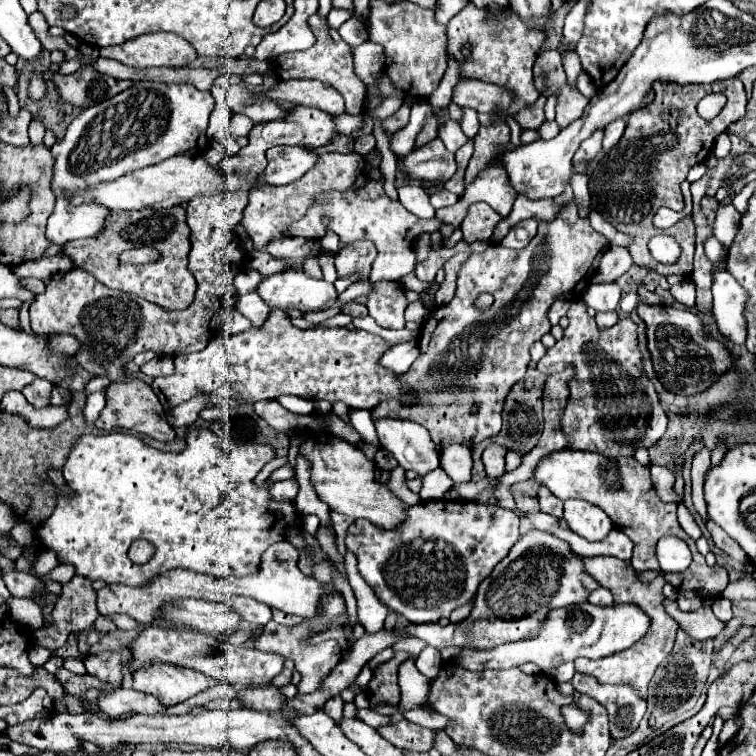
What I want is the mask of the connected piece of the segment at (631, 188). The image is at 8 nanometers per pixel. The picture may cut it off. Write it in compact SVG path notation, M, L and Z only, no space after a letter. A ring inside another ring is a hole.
M740 79L734 81L734 91L726 91L728 97L724 109L712 119L706 121L696 113L698 101L708 91L694 91L694 85L656 85L656 97L650 105L634 111L628 115L628 125L618 141L618 145L600 155L596 159L596 165L590 173L590 197L592 207L618 231L624 231L628 235L634 235L634 243L628 247L632 259L636 265L648 267L658 271L660 275L686 275L692 271L692 255L694 255L694 235L688 241L680 243L680 257L672 265L658 263L650 251L648 241L654 237L652 231L652 217L660 207L670 207L674 211L684 209L684 197L680 191L680 183L686 179L686 173L692 165L704 163L714 147L714 139L726 131L726 127L732 121L738 121L746 113L746 93ZM682 91L682 93L676 93Z

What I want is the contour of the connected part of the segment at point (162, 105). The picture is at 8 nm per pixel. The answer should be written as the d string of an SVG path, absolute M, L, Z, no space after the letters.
M160 81L152 83L134 83L130 89L114 95L112 99L98 103L94 107L84 109L68 127L62 141L58 141L52 147L54 157L54 169L52 169L52 193L56 197L54 213L48 219L48 239L56 245L64 245L68 241L91 237L104 230L105 223L110 217L110 209L104 209L100 203L90 201L74 207L70 199L78 195L80 191L88 191L94 185L114 181L126 173L132 173L136 169L160 163L174 155L202 155L210 147L206 137L206 127L210 113L214 109L214 97L206 91L198 91L194 85L180 83L180 85L168 85Z

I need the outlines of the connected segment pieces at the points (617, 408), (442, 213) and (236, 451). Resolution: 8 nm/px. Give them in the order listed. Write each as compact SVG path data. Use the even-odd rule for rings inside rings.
M574 301L568 311L568 327L564 329L564 337L556 341L554 347L546 351L542 361L538 363L538 371L544 375L560 373L568 369L568 365L574 369L574 377L568 381L568 399L566 405L560 413L560 427L562 433L568 441L568 449L576 451L596 451L600 455L608 457L622 457L622 455L632 455L634 453L634 443L636 441L646 441L646 447L656 443L664 431L666 431L666 411L662 409L658 401L658 393L654 385L644 377L642 373L642 353L638 349L638 325L630 317L622 317L614 327L610 329L598 329L594 317L590 317L580 301Z
M460 201L452 207L444 207L436 211L436 219L444 221L444 223L452 223L452 225L460 225L464 219L464 213L468 211L468 205L460 205Z
M190 429L190 433L186 435L186 449L180 451L180 453L162 453L154 447L148 447L146 443L142 443L142 439L138 437L132 437L132 435L126 435L126 433L110 433L110 435L84 435L76 441L72 453L68 455L68 461L64 465L64 479L68 483L68 487L76 493L74 499L66 499L62 497L62 493L58 491L58 503L56 503L56 509L54 513L46 519L46 523L34 533L34 537L38 539L38 543L34 541L34 549L38 551L44 549L44 545L48 549L54 549L56 555L58 555L58 561L60 563L70 563L76 567L76 573L96 581L96 579L104 579L106 583L124 583L124 585L144 585L148 583L154 575L160 575L168 569L176 569L176 567L182 567L182 569L190 569L190 571L198 571L198 573L208 573L208 575L214 575L214 577L242 577L242 575L250 575L258 569L260 565L260 555L268 549L268 541L284 541L288 539L292 545L296 545L298 549L306 547L306 541L302 539L302 533L290 533L286 531L290 525L298 523L300 515L296 511L296 505L292 503L274 503L268 495L268 483L258 489L252 481L252 477L258 475L258 471L262 471L262 467L274 459L274 449L270 445L256 445L256 443L242 443L242 445L236 445L236 443L230 443L230 441L222 441L218 439L210 429ZM134 539L148 539L150 543L154 543L156 547L156 553L154 557L144 563L144 565L136 565L128 559L128 547Z

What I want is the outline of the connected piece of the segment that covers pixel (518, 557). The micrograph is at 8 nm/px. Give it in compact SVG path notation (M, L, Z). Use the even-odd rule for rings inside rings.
M532 529L520 537L520 541L510 549L510 553L494 567L494 571L480 583L476 593L476 603L468 619L440 627L438 623L406 627L406 633L424 639L428 645L442 647L474 647L492 649L502 643L524 641L534 637L544 623L544 617L552 609L566 607L572 603L584 603L588 595L598 589L596 579L584 573L584 557L576 555L566 541L560 537Z

